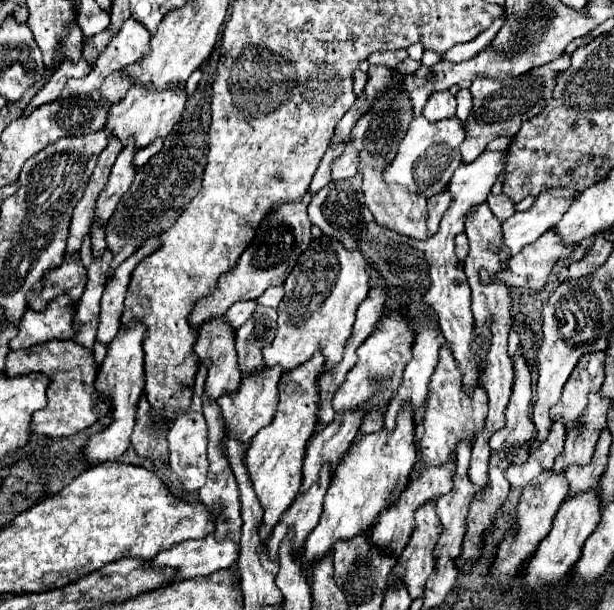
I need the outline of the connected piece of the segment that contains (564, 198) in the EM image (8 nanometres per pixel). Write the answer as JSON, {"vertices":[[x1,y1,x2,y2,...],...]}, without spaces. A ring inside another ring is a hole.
{"vertices":[[555,188,551,192,541,192,535,204,525,212,515,212,503,222,503,240,511,254,521,252,523,246,533,244,541,234,545,234,561,216,569,210,569,204,579,196,579,190]]}

